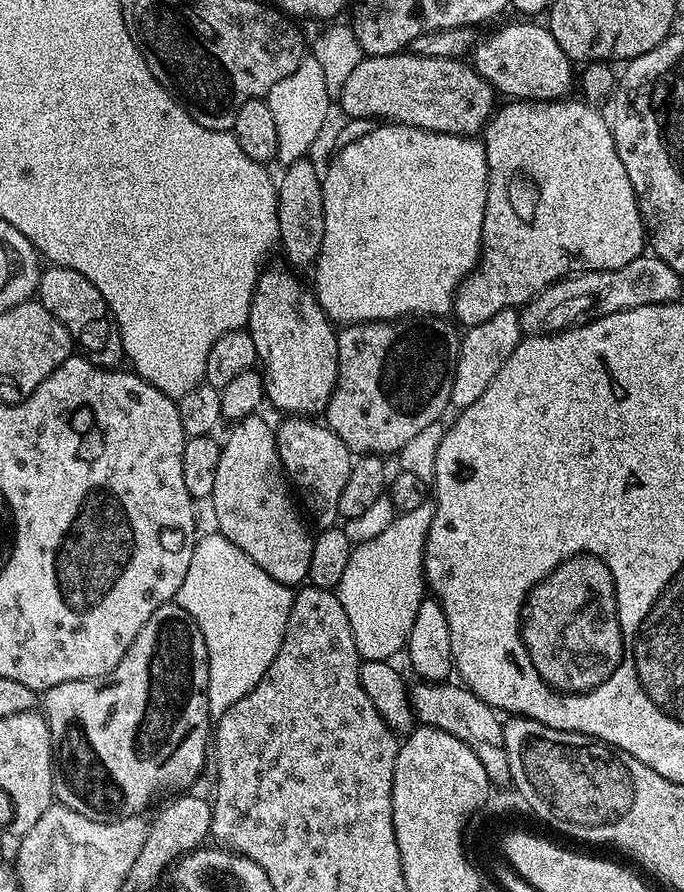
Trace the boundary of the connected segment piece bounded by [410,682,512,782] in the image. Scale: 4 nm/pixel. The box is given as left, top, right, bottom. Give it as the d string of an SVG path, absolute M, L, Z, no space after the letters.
M416 682L411 685L412 711L415 712L417 721L430 728L446 730L446 734L454 734L454 738L466 742L466 746L470 746L470 750L478 754L478 762L486 766L486 774L493 782L511 781L501 717L496 709L482 702L482 698L475 696L463 683L452 683Z

